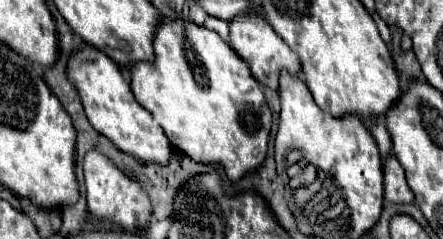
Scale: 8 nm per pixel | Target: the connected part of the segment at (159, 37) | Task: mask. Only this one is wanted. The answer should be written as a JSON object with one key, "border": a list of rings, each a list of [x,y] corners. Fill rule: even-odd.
{"border":[[[180,17],[172,21],[160,21],[154,31],[154,61],[136,61],[130,65],[130,87],[136,101],[148,109],[156,123],[164,129],[172,147],[190,155],[194,161],[220,163],[232,181],[256,169],[264,161],[272,111],[264,99],[260,83],[252,77],[246,61],[242,61],[242,57],[230,49],[230,45],[222,41],[216,31],[210,31],[192,21],[182,21]],[[190,59],[202,61],[200,65],[204,67],[208,85],[198,83]]]}

